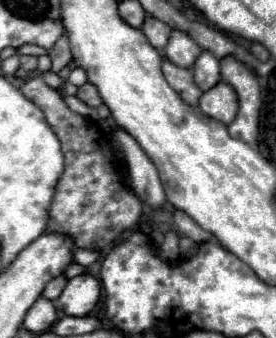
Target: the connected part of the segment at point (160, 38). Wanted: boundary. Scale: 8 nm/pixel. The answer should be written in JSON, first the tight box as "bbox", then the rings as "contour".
{"bbox":[141,16,171,50],"contour":[[[153,16],[145,18],[145,24],[143,24],[141,30],[149,38],[151,46],[157,48],[157,50],[163,50],[165,44],[167,44],[167,40],[169,40],[169,36],[171,36],[171,28],[165,22],[161,22],[161,20],[153,18]]]}

